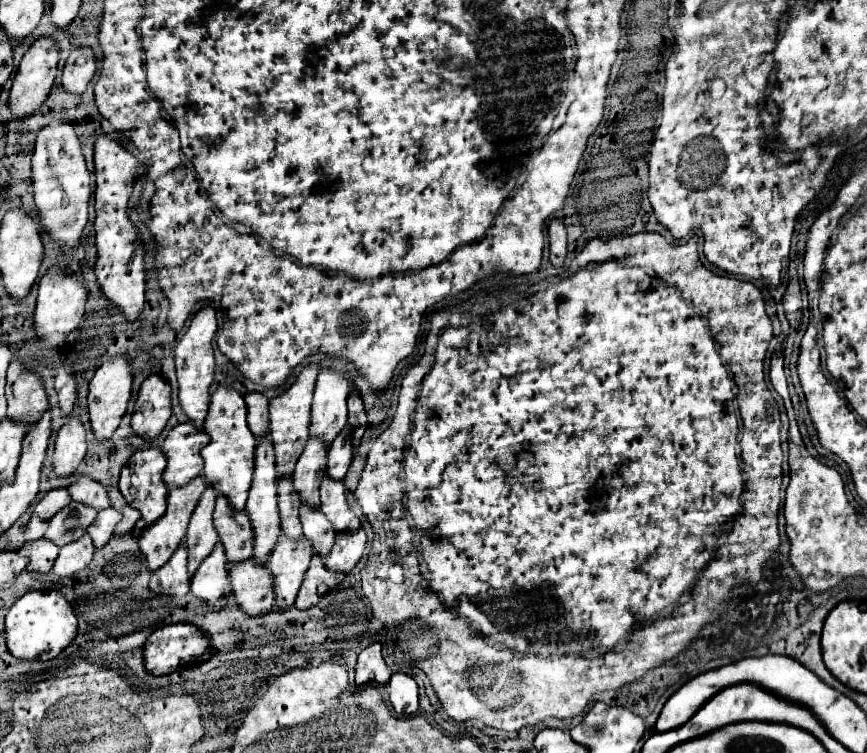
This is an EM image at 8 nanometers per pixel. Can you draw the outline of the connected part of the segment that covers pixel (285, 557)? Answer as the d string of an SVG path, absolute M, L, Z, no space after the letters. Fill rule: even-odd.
M281 535L277 547L273 549L273 555L269 557L269 573L273 577L273 589L275 589L275 609L285 611L293 607L297 591L303 583L305 571L311 561L311 547L305 543L305 537L299 541L285 539Z

